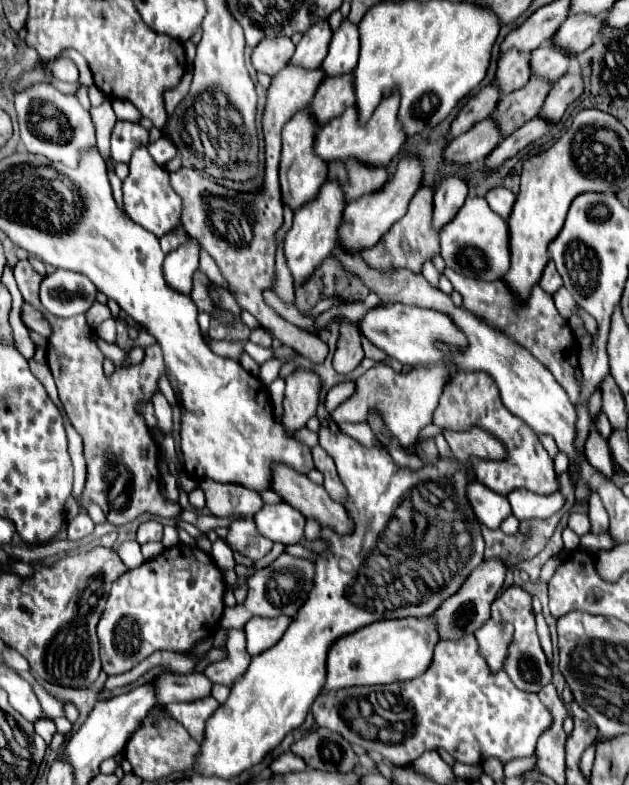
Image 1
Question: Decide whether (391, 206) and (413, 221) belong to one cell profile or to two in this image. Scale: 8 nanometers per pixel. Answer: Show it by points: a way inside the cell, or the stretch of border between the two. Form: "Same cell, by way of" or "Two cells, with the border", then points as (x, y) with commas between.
Two cells, with the border (360, 253), (364, 248), (372, 247), (375, 243), (378, 243), (378, 240), (390, 229), (390, 226), (406, 215), (414, 194), (423, 185)

